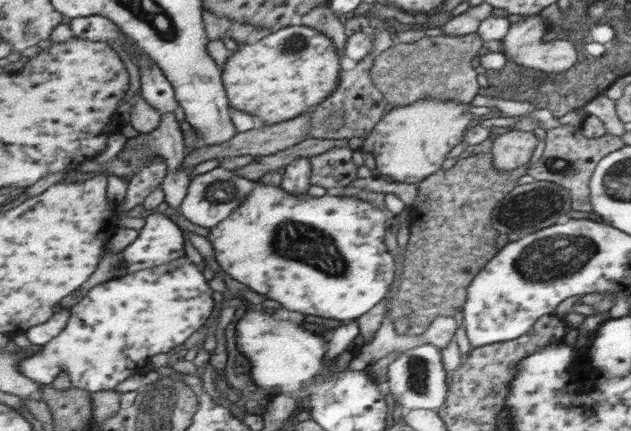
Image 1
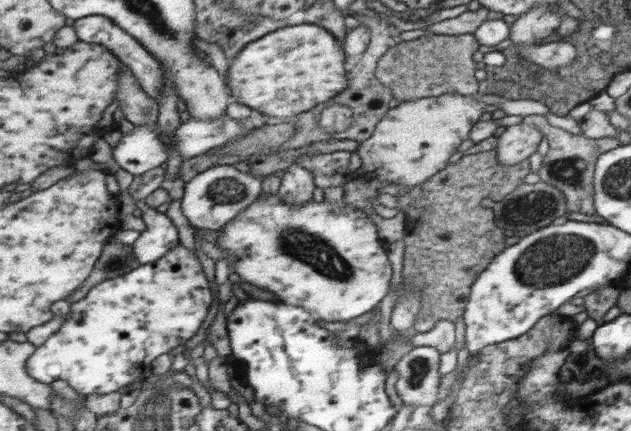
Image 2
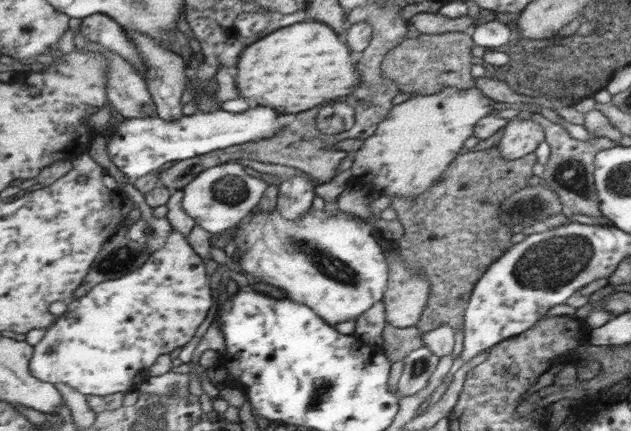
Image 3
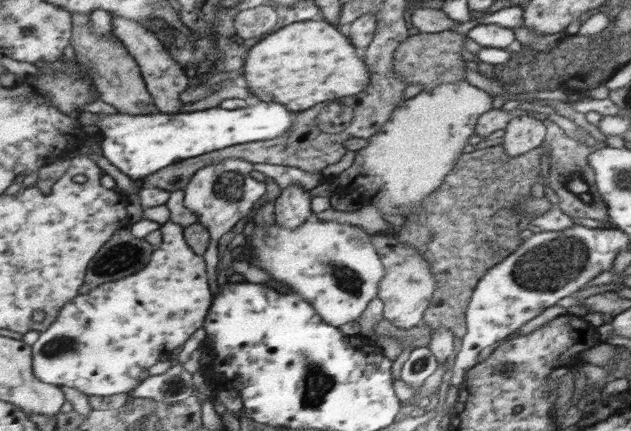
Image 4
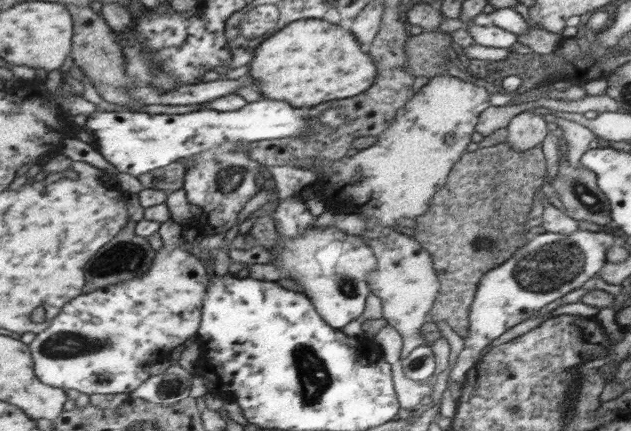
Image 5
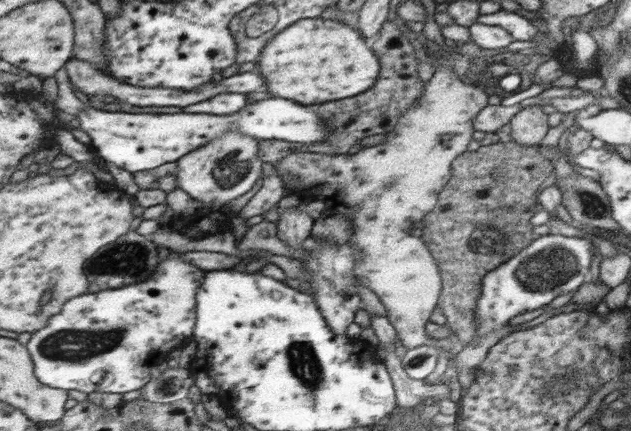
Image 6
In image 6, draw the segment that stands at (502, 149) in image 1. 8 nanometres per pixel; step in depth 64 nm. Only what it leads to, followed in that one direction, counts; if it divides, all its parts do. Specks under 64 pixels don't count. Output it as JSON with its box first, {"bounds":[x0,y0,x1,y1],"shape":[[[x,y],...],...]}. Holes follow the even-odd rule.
{"bounds":[511,104,551,146],"shape":[[[538,104],[523,107],[523,109],[512,117],[511,140],[522,146],[538,146],[540,140],[546,136],[551,128],[548,125],[548,114]]]}

